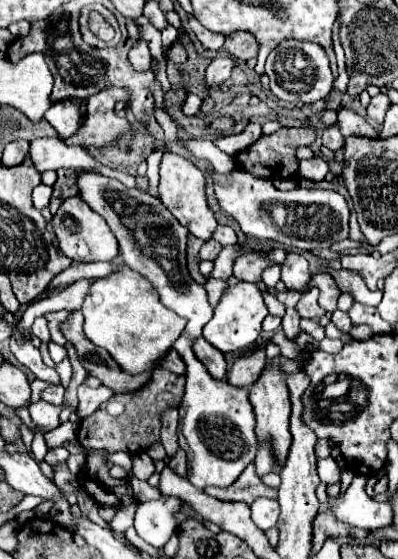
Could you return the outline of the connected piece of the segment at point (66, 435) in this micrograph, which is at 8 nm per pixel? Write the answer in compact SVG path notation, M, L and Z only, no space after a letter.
M61 424L45 434L45 442L49 448L53 448L53 446L63 446L67 440L75 440L75 436L77 436L77 426Z

